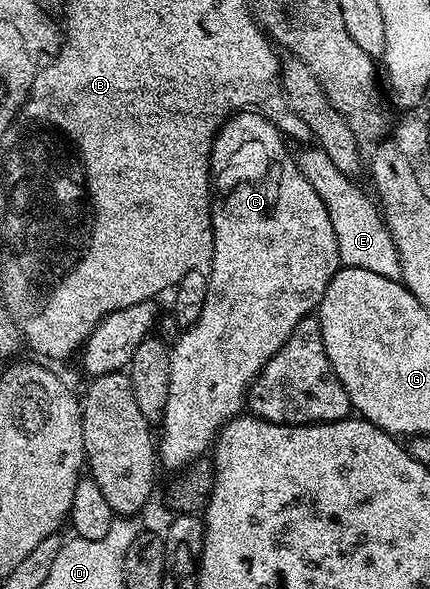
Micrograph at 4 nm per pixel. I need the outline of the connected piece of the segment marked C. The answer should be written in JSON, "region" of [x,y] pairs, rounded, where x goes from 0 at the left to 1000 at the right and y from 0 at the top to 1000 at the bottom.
{"region":[[[560,188],[558,194],[542,195],[523,207],[521,214],[502,226],[493,243],[493,301],[498,306],[498,331],[507,340],[507,368],[493,374],[493,401],[498,402],[498,423],[493,424],[493,445],[484,469],[484,496],[479,497],[479,518],[470,518],[470,538],[447,555],[426,557],[416,564],[419,577],[398,584],[400,611],[395,613],[395,667],[381,683],[381,701],[370,713],[367,723],[367,779],[381,786],[402,803],[416,803],[437,791],[440,786],[456,784],[477,771],[474,764],[491,761],[500,754],[505,739],[528,718],[549,710],[570,696],[577,676],[577,660],[588,647],[595,645],[605,628],[642,599],[665,586],[674,565],[693,552],[693,545],[719,540],[742,523],[749,504],[758,497],[758,484],[777,470],[777,463],[788,460],[795,448],[786,426],[786,407],[777,399],[777,387],[767,379],[767,365],[758,358],[749,336],[721,314],[721,307],[705,299],[698,290],[698,278],[670,258],[670,250],[660,244],[660,236],[651,231],[649,214],[626,204],[602,188]]]}

